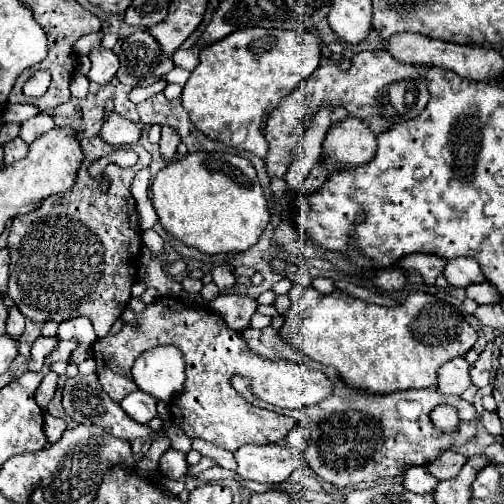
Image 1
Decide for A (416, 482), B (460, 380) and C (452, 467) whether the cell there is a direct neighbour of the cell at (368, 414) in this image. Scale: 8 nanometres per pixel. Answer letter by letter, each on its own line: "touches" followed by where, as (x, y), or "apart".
A: touches (412, 467)
B: touches (447, 393)
C: touches (439, 455)

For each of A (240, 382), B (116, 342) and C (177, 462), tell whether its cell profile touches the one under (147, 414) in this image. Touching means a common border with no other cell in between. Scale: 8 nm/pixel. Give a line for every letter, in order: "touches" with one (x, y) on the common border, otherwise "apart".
A: apart
B: touches (127, 395)
C: apart

